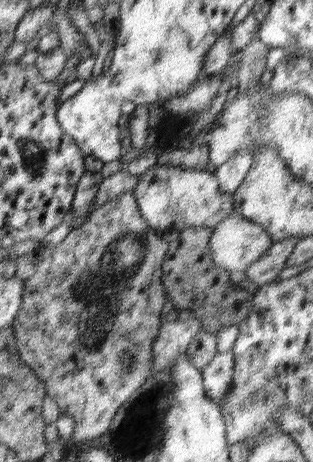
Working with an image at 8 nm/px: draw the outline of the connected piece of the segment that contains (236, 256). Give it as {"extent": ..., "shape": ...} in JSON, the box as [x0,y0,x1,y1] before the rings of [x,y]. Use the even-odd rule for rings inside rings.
{"extent":[209,211,273,272],"shape":[[[235,211],[219,221],[209,237],[211,260],[228,272],[243,270],[261,258],[273,240],[261,224]]]}

